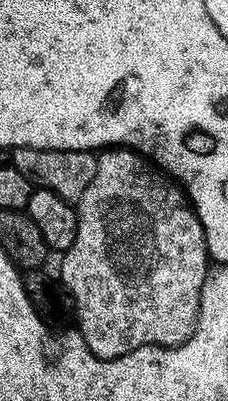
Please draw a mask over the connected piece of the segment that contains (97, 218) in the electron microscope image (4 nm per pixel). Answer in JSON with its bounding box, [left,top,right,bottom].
[59,146,210,360]

